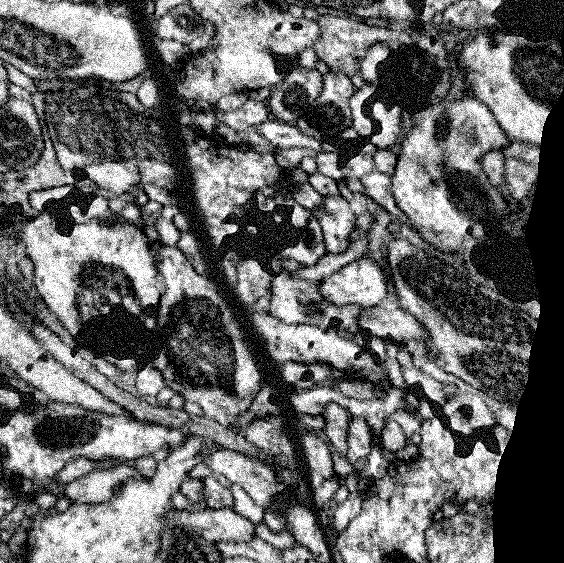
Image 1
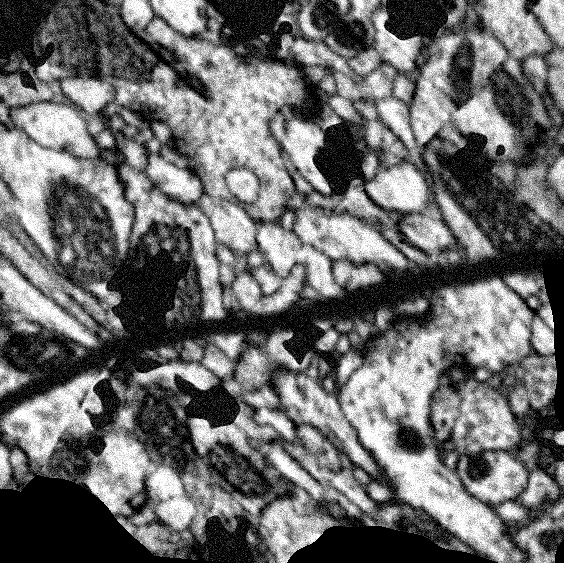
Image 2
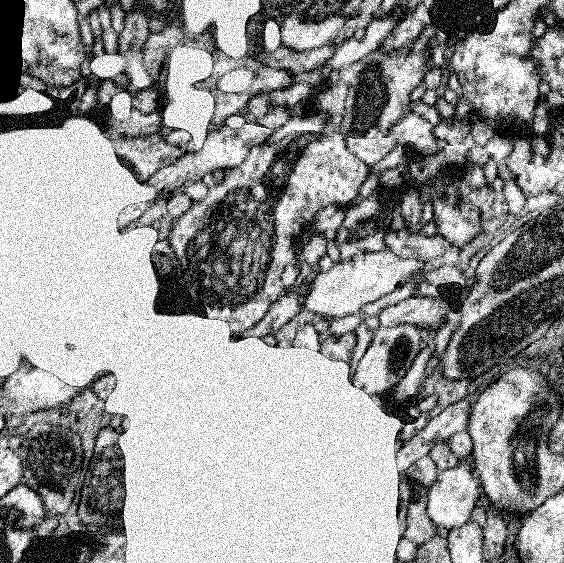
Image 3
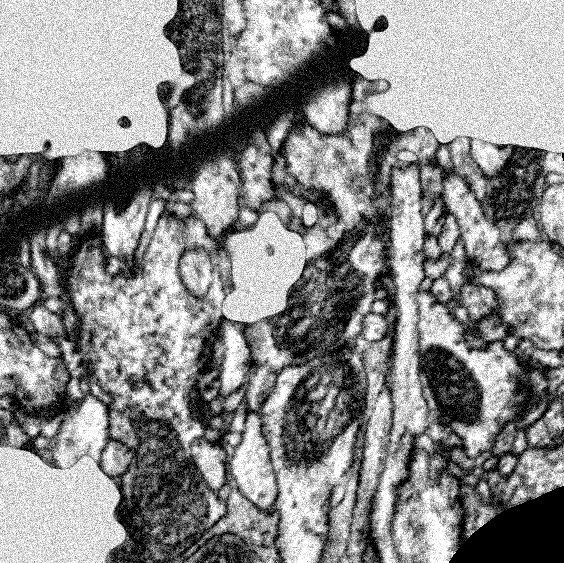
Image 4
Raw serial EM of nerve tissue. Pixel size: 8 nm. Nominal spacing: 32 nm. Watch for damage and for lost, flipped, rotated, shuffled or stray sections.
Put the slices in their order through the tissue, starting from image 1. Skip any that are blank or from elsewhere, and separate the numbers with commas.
1, 2, 4, 3

